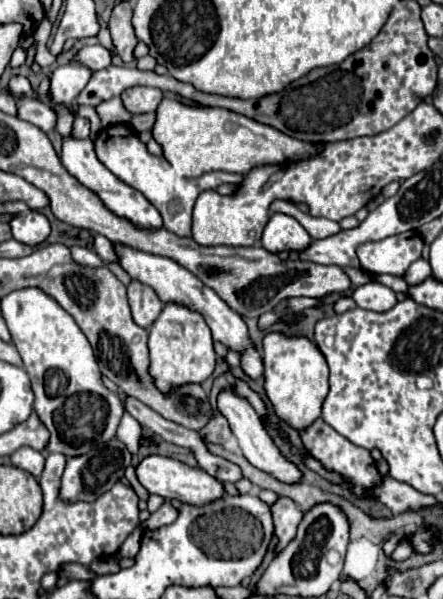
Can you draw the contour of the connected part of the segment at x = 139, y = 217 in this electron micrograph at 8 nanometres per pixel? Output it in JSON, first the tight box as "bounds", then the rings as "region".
{"bounds":[37,77,163,229],"region":[[[49,77],[41,81],[37,93],[39,93],[39,101],[43,101],[45,105],[49,105],[49,107],[55,111],[55,115],[57,115],[55,129],[59,131],[59,135],[61,135],[61,139],[63,139],[63,153],[61,153],[61,163],[63,163],[63,167],[65,167],[81,185],[85,185],[87,189],[91,189],[91,191],[107,205],[107,209],[111,209],[115,215],[133,221],[137,227],[145,227],[145,229],[159,229],[159,227],[163,227],[163,219],[161,219],[159,211],[157,211],[139,191],[135,191],[135,189],[129,187],[127,183],[119,181],[119,179],[97,159],[95,149],[93,149],[93,141],[91,141],[91,139],[77,139],[77,137],[73,137],[75,113],[73,113],[71,105],[67,105],[67,103],[53,103],[53,99],[51,99],[51,79],[49,79]]]}

